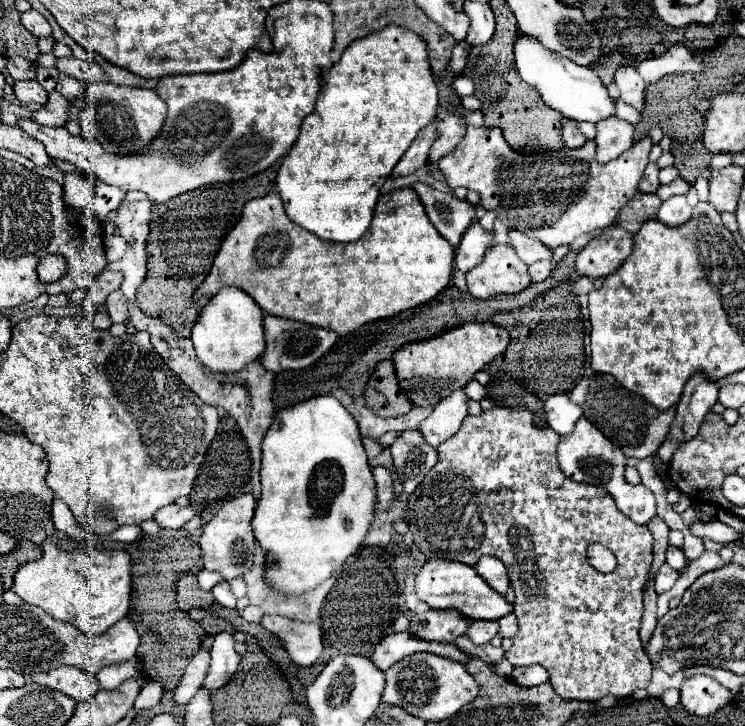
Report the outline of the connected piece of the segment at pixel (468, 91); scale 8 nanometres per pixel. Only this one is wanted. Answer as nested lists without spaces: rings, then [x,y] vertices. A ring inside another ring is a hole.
[[[458,76],[458,78],[454,80],[454,90],[458,92],[460,98],[472,96],[472,94],[474,94],[474,82],[472,82],[470,78],[466,78],[466,76]]]

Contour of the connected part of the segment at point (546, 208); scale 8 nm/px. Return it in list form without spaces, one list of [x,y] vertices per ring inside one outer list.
[[[462,110],[462,116],[468,126],[462,144],[438,162],[446,174],[448,188],[456,190],[464,186],[480,192],[480,206],[484,210],[494,210],[504,226],[518,228],[526,236],[542,240],[548,248],[572,244],[584,232],[612,226],[630,196],[638,192],[638,180],[652,148],[652,140],[642,138],[608,164],[596,160],[594,140],[576,150],[562,148],[546,154],[520,154],[506,144],[498,126],[484,126],[480,110]]]

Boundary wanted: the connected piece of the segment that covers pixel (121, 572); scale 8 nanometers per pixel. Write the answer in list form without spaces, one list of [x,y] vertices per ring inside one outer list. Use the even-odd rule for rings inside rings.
[[[56,532],[44,542],[44,556],[36,562],[24,564],[16,576],[12,590],[28,604],[34,604],[48,612],[52,618],[70,622],[84,634],[104,634],[110,626],[128,614],[130,606],[130,554],[124,550],[112,550],[92,544],[70,544],[70,548],[60,548],[56,542],[62,536]]]

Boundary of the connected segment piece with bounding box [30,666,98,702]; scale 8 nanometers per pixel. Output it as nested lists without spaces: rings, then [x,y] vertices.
[[[62,666],[62,668],[54,668],[50,672],[38,672],[38,674],[30,676],[30,680],[36,684],[42,684],[46,688],[58,690],[58,692],[74,698],[76,702],[84,702],[98,692],[96,678],[74,666]]]

